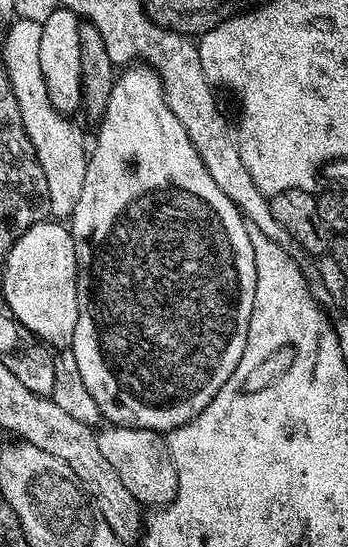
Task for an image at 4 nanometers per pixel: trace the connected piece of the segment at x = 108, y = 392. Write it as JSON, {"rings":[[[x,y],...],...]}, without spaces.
{"rings":[[[138,64],[133,68],[123,69],[115,77],[110,99],[106,109],[101,111],[100,118],[102,127],[98,130],[98,143],[94,150],[92,146],[86,159],[84,189],[80,192],[80,200],[76,200],[74,213],[68,219],[78,261],[78,315],[72,343],[76,368],[80,372],[80,380],[84,380],[84,388],[88,388],[92,400],[96,400],[99,415],[103,419],[107,418],[107,423],[128,429],[169,432],[185,422],[191,422],[201,410],[208,408],[216,392],[224,388],[228,376],[236,372],[240,356],[244,356],[248,340],[248,320],[252,320],[252,300],[256,296],[256,260],[250,230],[242,211],[234,206],[232,200],[212,180],[204,161],[197,155],[188,132],[168,108],[162,95],[161,80],[149,66]]]}

